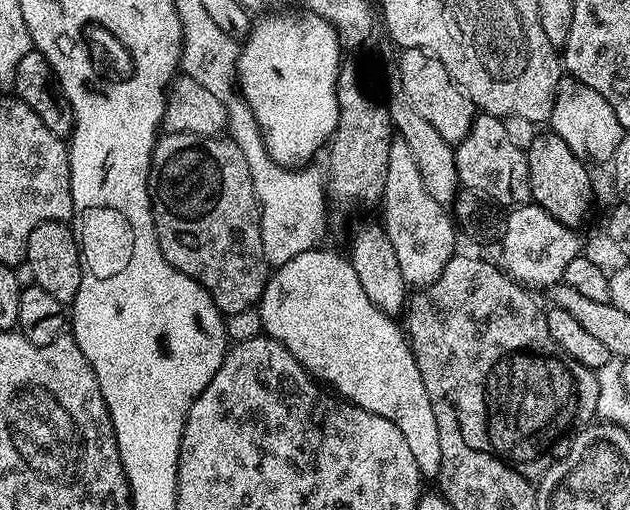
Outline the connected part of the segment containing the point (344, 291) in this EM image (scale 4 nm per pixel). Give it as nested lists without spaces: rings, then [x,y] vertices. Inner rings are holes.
[[[322,250],[305,251],[300,253],[300,257],[292,257],[292,261],[277,268],[267,278],[260,300],[265,334],[283,343],[315,380],[321,381],[327,388],[335,387],[330,389],[343,400],[395,423],[400,433],[404,433],[404,441],[408,441],[412,457],[416,457],[423,480],[437,480],[440,473],[440,433],[436,429],[434,407],[420,377],[409,338],[403,328],[401,331],[394,324],[397,322],[391,316],[385,315],[379,307],[372,305],[372,301],[368,301],[368,293],[364,293],[364,285],[360,285],[360,277],[356,277],[356,269],[349,258],[345,254]]]

